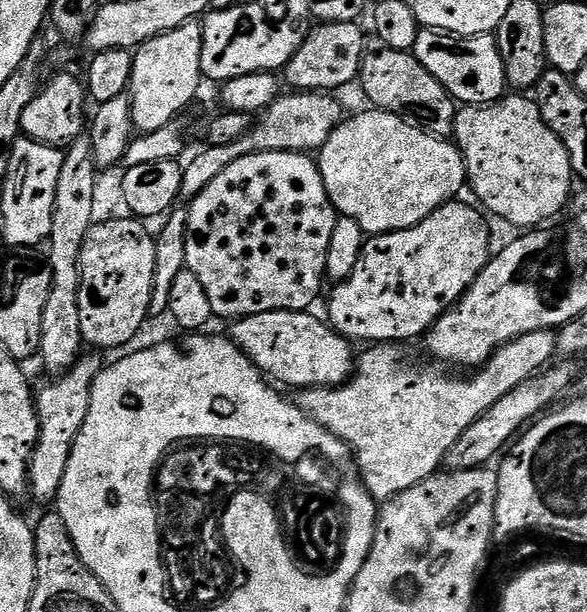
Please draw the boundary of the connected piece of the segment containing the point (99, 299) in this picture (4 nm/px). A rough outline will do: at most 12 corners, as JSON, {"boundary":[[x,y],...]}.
{"boundary":[[95,221],[82,245],[80,332],[114,350],[150,314],[155,235]]}

